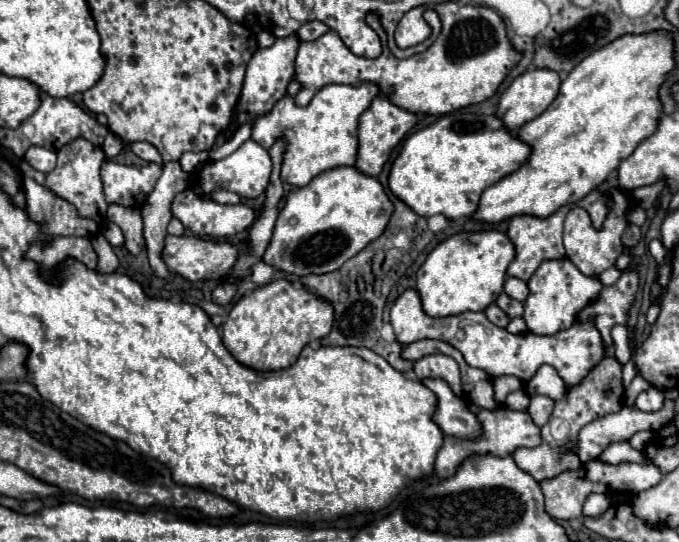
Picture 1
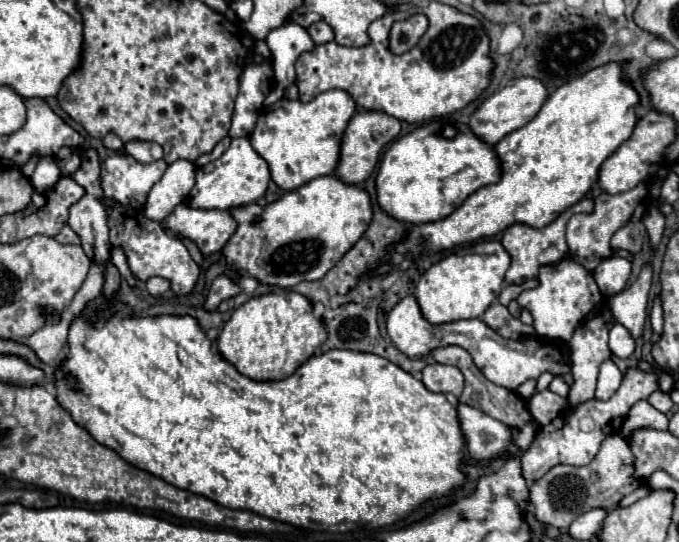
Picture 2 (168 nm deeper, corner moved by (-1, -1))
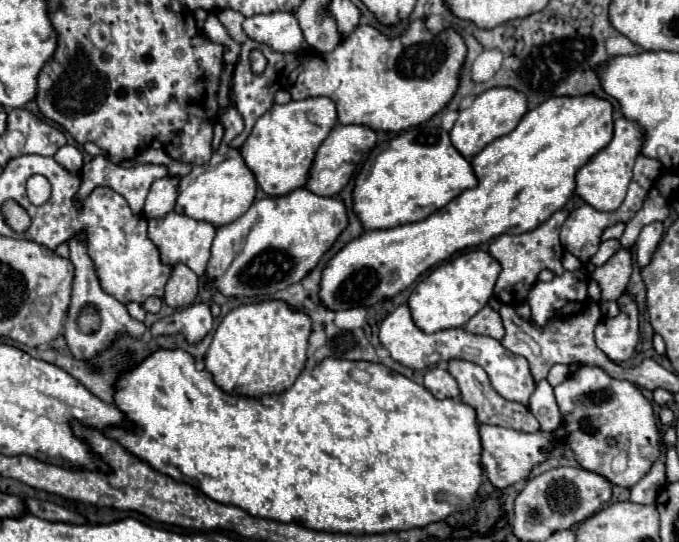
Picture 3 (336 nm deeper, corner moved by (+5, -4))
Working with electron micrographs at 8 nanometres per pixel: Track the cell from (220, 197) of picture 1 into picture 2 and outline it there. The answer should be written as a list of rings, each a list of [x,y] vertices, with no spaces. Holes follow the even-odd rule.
[[[326,175],[326,177],[312,179],[294,191],[284,193],[280,199],[266,203],[264,207],[252,203],[232,209],[230,215],[238,221],[238,229],[226,243],[228,267],[232,271],[238,271],[240,275],[254,277],[258,283],[264,285],[292,287],[302,281],[322,279],[366,231],[368,223],[372,221],[372,207],[370,207],[370,197],[362,187],[346,185],[338,181],[338,177]]]

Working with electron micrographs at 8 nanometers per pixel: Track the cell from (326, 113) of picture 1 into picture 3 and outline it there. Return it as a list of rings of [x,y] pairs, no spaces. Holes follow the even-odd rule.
[[[326,96],[306,98],[300,102],[292,100],[284,106],[274,104],[264,116],[260,116],[260,120],[256,120],[248,140],[240,148],[240,154],[266,194],[284,196],[306,186],[312,156],[316,156],[316,148],[320,148],[324,136],[328,136],[336,122],[336,104]]]

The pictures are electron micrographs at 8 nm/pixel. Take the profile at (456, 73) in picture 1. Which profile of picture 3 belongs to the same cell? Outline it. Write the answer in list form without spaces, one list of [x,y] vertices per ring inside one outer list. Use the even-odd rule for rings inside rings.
[[[424,18],[410,20],[408,26],[406,26],[406,30],[404,30],[400,36],[396,36],[396,38],[388,38],[386,34],[382,34],[382,32],[380,32],[378,28],[374,28],[374,26],[358,26],[358,28],[356,28],[348,38],[344,38],[332,52],[328,52],[328,54],[312,54],[312,56],[306,58],[304,62],[300,62],[298,68],[288,76],[288,86],[286,86],[286,90],[292,94],[292,100],[304,100],[304,98],[310,98],[310,96],[328,96],[328,98],[332,98],[332,100],[336,102],[336,108],[338,108],[338,122],[340,122],[340,124],[362,124],[362,126],[368,126],[368,128],[372,128],[372,130],[376,130],[376,132],[380,132],[380,130],[384,130],[384,132],[402,132],[402,130],[408,130],[408,128],[412,128],[412,126],[418,126],[418,124],[430,120],[434,114],[438,114],[438,112],[454,98],[454,94],[456,94],[456,90],[458,90],[460,70],[462,70],[464,60],[466,60],[466,52],[468,52],[468,48],[466,48],[466,44],[464,44],[462,36],[460,36],[454,28],[446,28],[446,30],[442,30],[442,32],[438,32],[438,34],[432,34],[432,32],[426,28],[426,20],[424,20]]]

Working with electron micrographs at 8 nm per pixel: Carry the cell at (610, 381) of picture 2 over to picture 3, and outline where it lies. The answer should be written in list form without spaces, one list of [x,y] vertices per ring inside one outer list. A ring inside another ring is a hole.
[[[582,366],[576,376],[568,376],[562,384],[558,384],[554,394],[560,412],[568,416],[564,442],[576,454],[582,468],[606,476],[614,486],[630,488],[644,478],[652,464],[660,458],[660,436],[652,414],[652,402],[646,400],[632,382],[612,378],[600,366]],[[586,416],[596,426],[596,434],[580,432],[578,420]]]

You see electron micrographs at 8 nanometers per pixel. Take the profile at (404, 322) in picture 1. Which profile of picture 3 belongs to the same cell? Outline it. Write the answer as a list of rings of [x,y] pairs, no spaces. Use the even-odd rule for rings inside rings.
[[[408,304],[398,306],[394,312],[390,312],[384,318],[384,322],[380,326],[380,342],[384,344],[384,348],[390,352],[390,356],[396,362],[400,362],[408,368],[416,368],[416,370],[434,366],[438,362],[448,362],[450,358],[476,362],[478,366],[482,366],[486,370],[492,388],[500,396],[504,396],[506,400],[512,400],[512,402],[528,404],[528,396],[532,394],[532,388],[534,388],[534,380],[528,370],[528,360],[524,356],[510,354],[498,340],[494,340],[490,336],[470,334],[464,328],[446,328],[446,330],[440,330],[434,334],[426,334],[414,324]]]

